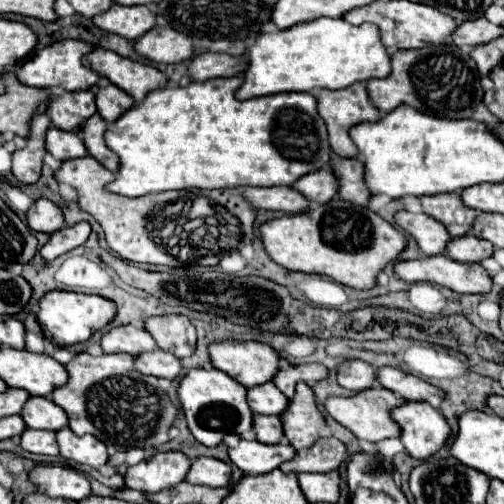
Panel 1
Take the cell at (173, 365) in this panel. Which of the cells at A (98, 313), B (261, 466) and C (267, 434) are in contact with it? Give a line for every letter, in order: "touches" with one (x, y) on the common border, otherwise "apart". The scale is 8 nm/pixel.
A: apart
B: apart
C: apart

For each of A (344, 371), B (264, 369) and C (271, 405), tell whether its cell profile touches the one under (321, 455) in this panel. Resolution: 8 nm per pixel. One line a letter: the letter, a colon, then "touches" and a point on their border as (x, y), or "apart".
A: apart
B: apart
C: apart

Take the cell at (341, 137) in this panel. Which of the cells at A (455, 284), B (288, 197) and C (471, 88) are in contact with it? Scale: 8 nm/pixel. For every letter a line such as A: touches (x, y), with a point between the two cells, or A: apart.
A: apart
B: apart
C: touches (371, 100)

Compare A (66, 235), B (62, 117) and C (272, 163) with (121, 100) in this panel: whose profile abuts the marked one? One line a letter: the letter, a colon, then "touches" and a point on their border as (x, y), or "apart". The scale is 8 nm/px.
A: apart
B: touches (95, 101)
C: touches (121, 114)

